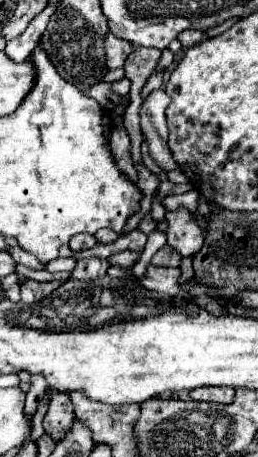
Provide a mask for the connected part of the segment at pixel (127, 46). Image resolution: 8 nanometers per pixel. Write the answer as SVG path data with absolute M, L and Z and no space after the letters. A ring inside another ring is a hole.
M108 34L108 36L106 36L104 48L106 48L106 56L108 56L106 62L108 62L108 68L110 68L110 70L124 66L126 58L134 52L134 44L124 42L124 40L116 38L114 34Z

